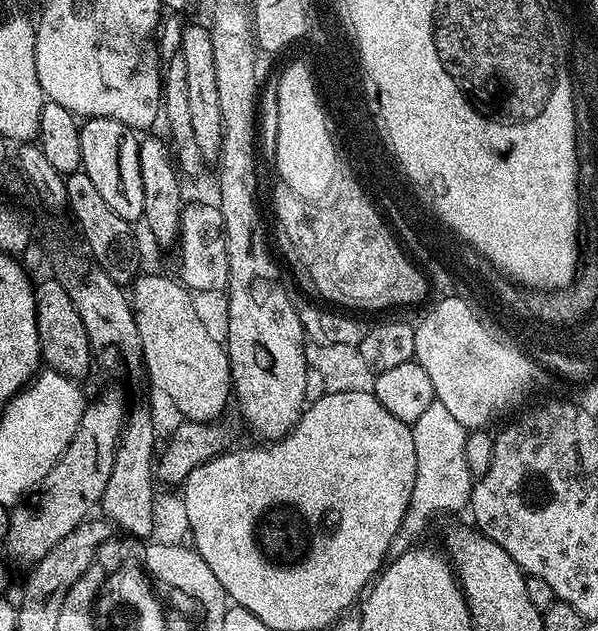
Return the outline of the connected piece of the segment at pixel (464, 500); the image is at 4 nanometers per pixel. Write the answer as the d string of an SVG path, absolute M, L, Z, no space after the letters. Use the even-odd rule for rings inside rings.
M436 402L427 406L411 427L415 438L415 486L411 502L403 514L400 535L406 536L409 542L417 542L425 532L425 522L435 512L457 512L460 508L470 507L475 478L471 470L467 470L467 429L451 410L447 410L447 406Z

